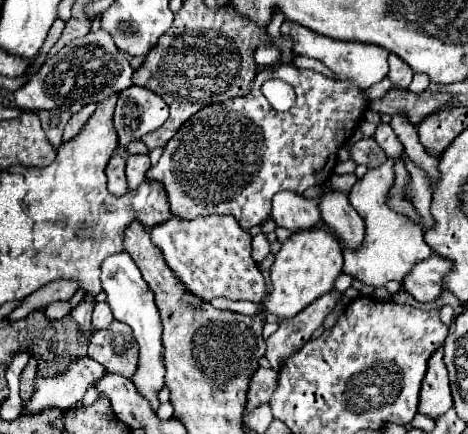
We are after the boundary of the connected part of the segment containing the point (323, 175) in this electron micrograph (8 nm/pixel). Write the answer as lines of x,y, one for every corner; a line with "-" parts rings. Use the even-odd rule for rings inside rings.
283,64
283,68
279,66
273,72
261,70
249,96
233,98
223,104
209,104
191,116
191,120
187,120
187,124
183,124
183,128
167,142
159,164
149,168
147,178
159,180
167,186
173,214
185,216
187,220
205,214
231,214
239,220
243,230
249,230
251,226
263,224
269,218
271,198
277,192
291,190
295,194
303,194
307,188
321,186
331,178
337,166
337,150
351,138
359,118
365,114
365,104
367,100
363,92
351,88
351,84
325,78
313,70
301,70
291,64
-
273,78
293,86
297,102
291,110
277,112
263,96
261,86

